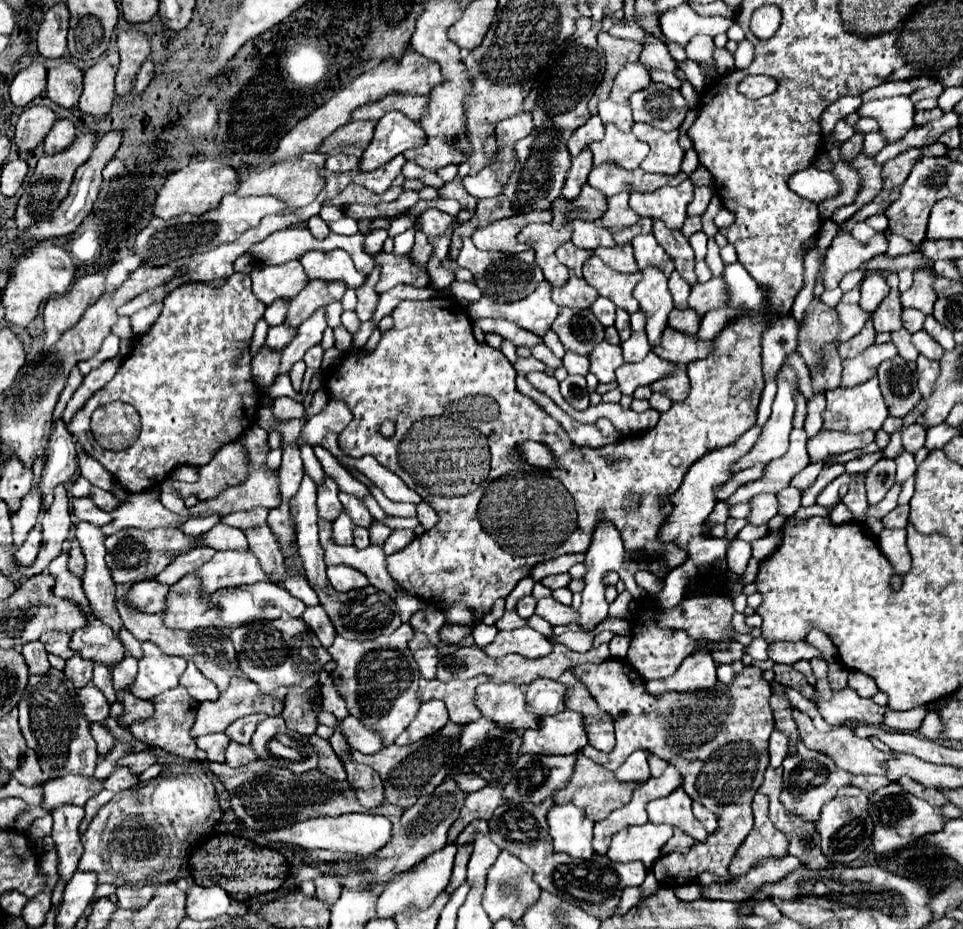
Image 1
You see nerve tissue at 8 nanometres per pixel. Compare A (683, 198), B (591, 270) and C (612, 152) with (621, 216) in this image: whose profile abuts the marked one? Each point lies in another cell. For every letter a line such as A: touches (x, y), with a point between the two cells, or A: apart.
A: touches (632, 207)
B: apart
C: apart

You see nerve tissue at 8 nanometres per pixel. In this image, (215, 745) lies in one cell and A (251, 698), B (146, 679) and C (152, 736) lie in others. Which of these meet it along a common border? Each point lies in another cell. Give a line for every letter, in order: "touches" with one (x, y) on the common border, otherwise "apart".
A: touches (210, 732)
B: apart
C: touches (201, 749)

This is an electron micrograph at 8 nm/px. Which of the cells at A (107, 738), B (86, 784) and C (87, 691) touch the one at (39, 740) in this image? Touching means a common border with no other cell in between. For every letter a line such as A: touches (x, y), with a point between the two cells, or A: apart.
A: touches (95, 740)
B: touches (69, 773)
C: touches (82, 707)

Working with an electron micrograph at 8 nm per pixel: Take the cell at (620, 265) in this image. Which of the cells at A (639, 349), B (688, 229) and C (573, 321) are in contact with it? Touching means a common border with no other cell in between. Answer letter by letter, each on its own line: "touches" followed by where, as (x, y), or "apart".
A: apart
B: apart
C: apart

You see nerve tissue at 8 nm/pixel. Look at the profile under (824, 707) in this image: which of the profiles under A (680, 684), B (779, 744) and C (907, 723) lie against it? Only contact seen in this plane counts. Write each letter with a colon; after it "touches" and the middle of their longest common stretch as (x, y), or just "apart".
A: apart
B: apart
C: touches (883, 716)

